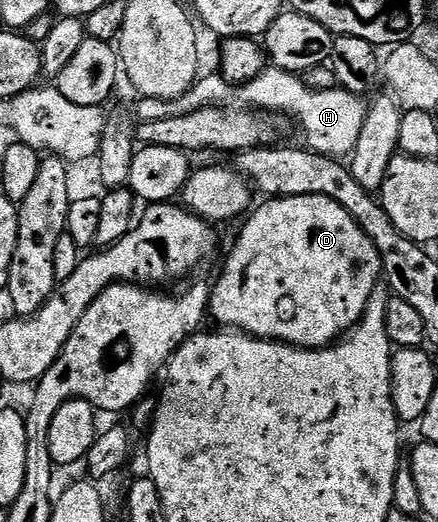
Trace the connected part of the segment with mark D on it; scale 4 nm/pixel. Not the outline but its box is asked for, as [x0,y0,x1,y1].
[210,196,382,350]

